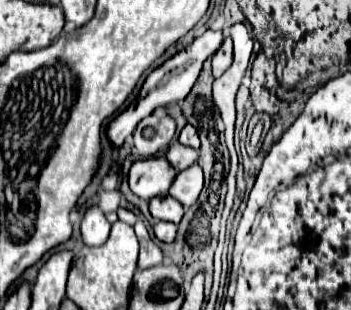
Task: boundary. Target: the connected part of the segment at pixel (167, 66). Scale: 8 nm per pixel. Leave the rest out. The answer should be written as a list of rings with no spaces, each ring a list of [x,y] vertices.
[[[208,29],[206,33],[202,33],[200,37],[196,37],[186,49],[178,51],[176,55],[172,55],[170,59],[166,59],[160,67],[156,67],[156,69],[146,77],[146,81],[144,81],[144,85],[142,85],[142,89],[140,89],[136,101],[108,125],[108,139],[112,141],[112,145],[114,145],[114,147],[120,147],[120,145],[124,143],[124,139],[126,139],[128,135],[132,135],[132,131],[136,129],[136,125],[138,125],[144,117],[152,115],[154,109],[166,107],[168,103],[174,103],[174,101],[184,99],[184,97],[190,93],[194,81],[196,81],[198,75],[200,75],[202,63],[218,49],[218,45],[222,45],[222,39],[224,39],[224,37],[222,37],[222,31],[210,31],[210,29]]]

